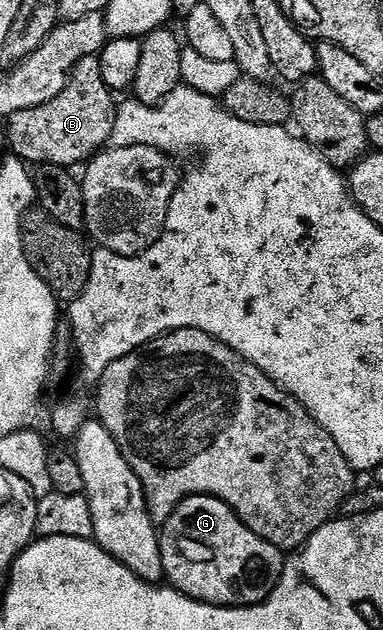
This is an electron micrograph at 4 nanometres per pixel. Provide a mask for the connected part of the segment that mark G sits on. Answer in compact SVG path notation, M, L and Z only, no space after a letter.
M190 497L180 502L165 525L161 526L160 551L164 559L165 580L173 588L193 601L219 607L262 604L272 595L284 564L283 550L260 539L260 535L253 533L225 503L215 497Z

